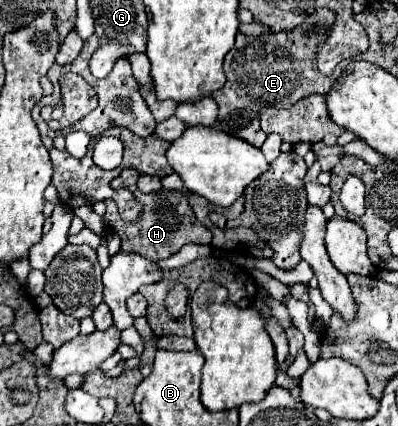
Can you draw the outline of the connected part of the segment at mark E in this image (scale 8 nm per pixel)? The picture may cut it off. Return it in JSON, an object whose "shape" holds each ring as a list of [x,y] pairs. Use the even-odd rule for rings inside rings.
{"shape":[[[299,30],[269,36],[239,34],[235,46],[225,56],[227,82],[211,94],[219,106],[217,120],[221,122],[231,110],[237,108],[247,108],[251,112],[259,112],[267,106],[291,108],[297,100],[309,94],[327,94],[337,76],[321,76],[321,72],[317,72],[317,46],[317,36],[309,36]]]}

